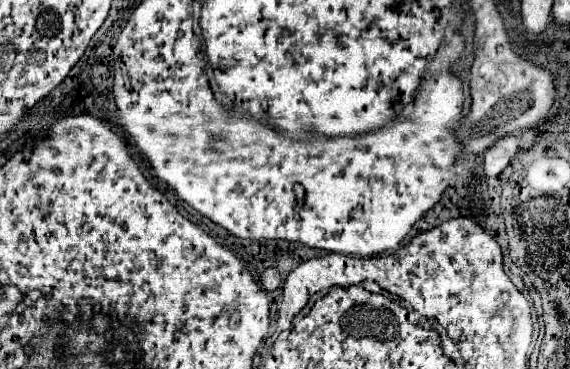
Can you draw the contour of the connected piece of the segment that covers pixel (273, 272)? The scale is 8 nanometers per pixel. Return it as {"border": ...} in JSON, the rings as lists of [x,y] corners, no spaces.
{"border":[[[267,268],[267,270],[263,272],[263,276],[261,276],[261,284],[263,284],[263,288],[265,288],[267,292],[277,290],[279,282],[281,282],[281,278],[279,278],[277,268]]]}

